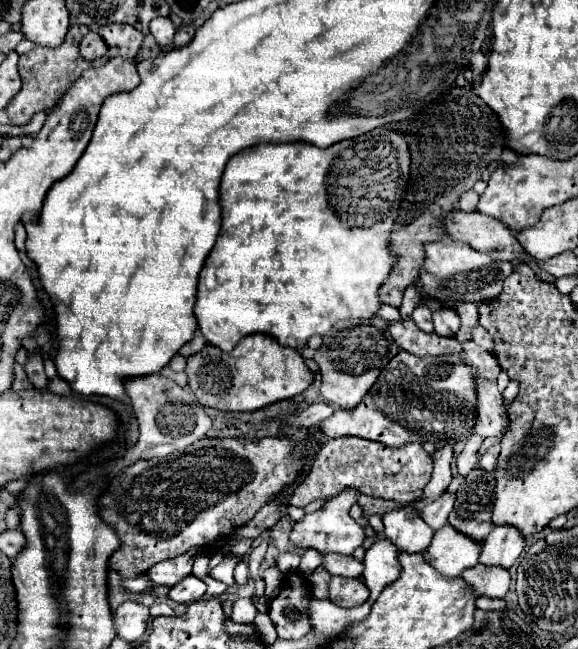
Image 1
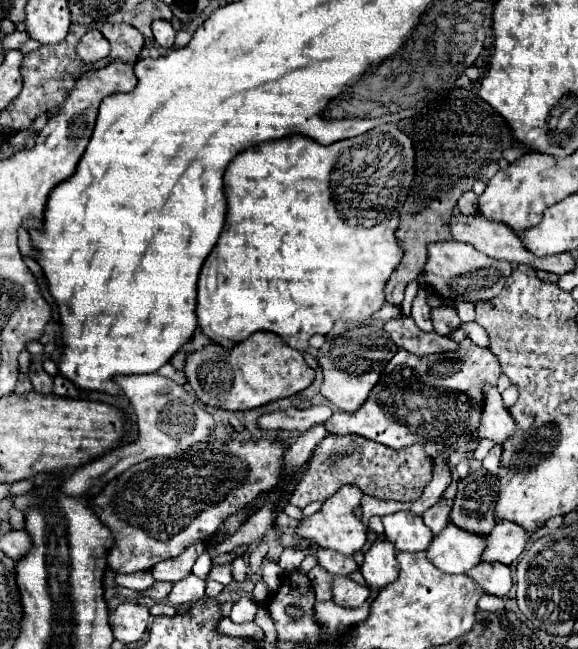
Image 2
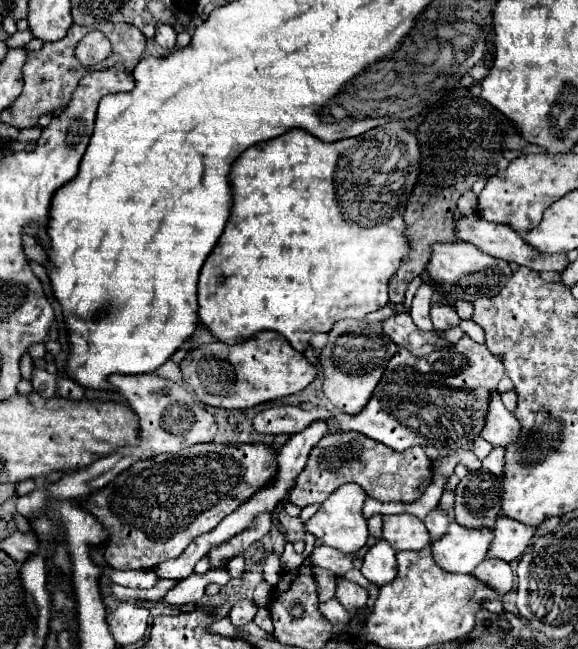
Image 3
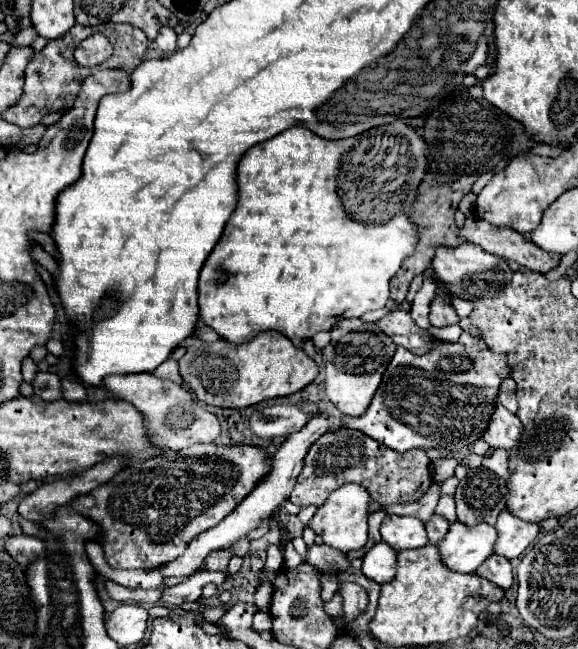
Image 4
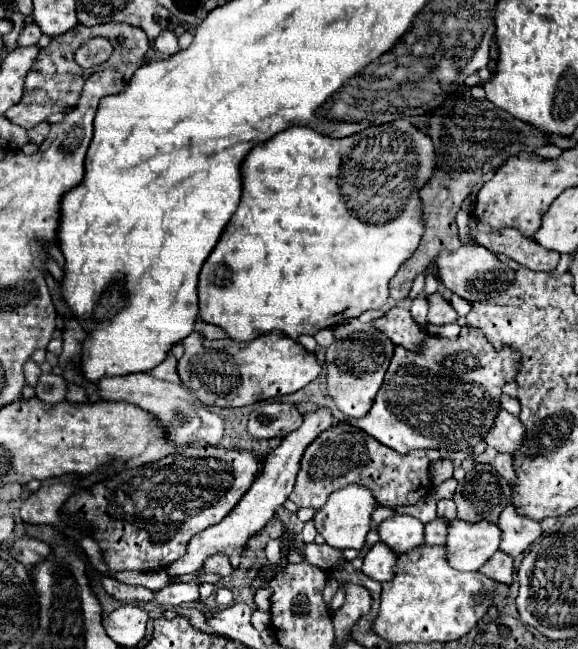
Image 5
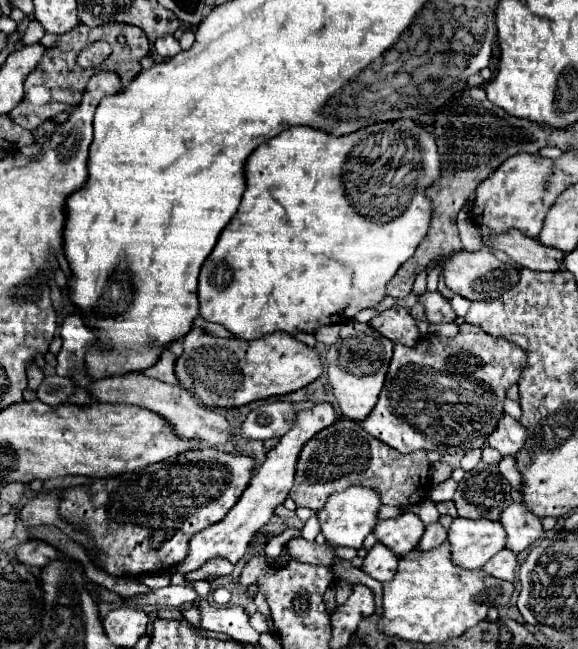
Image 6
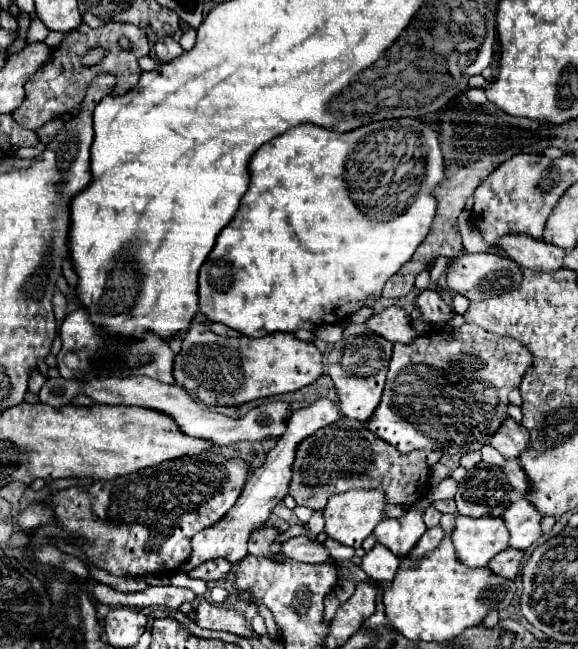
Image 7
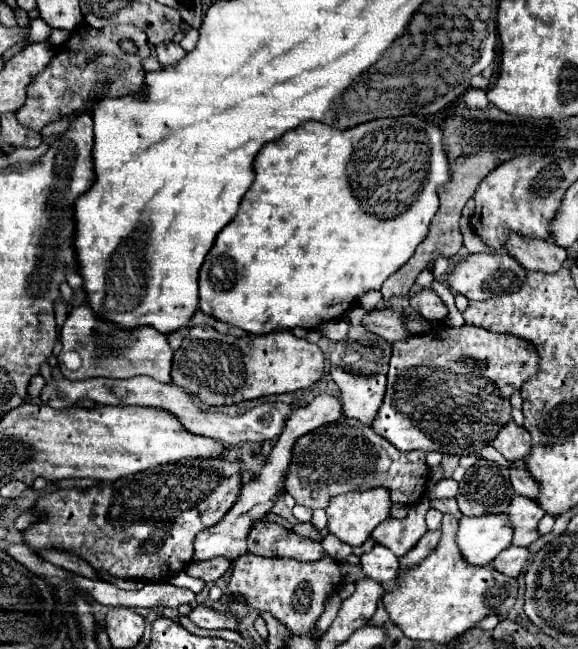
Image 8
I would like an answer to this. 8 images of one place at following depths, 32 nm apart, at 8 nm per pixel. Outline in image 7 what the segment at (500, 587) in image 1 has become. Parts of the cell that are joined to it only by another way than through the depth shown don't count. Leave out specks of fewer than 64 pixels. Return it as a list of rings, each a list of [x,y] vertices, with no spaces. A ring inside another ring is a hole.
[[[506,548],[504,552],[500,552],[498,556],[494,556],[488,562],[488,568],[504,578],[516,578],[516,574],[520,572],[520,568],[524,566],[524,550],[516,550],[516,548]]]

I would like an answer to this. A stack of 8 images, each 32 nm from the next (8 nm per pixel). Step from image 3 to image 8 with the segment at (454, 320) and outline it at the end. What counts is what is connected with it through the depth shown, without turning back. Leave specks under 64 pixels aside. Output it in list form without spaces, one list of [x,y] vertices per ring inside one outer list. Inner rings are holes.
[[[422,288],[410,298],[410,306],[414,312],[424,316],[426,320],[444,320],[448,314],[448,308],[438,298],[438,294],[430,288]]]

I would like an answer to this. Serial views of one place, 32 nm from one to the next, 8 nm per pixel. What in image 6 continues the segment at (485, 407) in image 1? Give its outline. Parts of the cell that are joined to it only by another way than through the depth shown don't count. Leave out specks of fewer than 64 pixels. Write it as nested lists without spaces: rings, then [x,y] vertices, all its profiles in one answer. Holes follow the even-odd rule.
[[[504,414],[500,418],[498,428],[488,436],[488,446],[496,448],[502,456],[516,456],[516,452],[524,448],[526,438],[528,438],[526,428],[512,416]]]

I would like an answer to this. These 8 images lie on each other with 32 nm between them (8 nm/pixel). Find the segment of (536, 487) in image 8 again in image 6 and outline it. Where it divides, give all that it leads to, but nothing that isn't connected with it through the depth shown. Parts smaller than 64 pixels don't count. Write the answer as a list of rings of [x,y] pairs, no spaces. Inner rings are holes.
[[[512,456],[502,458],[502,462],[500,462],[500,472],[502,472],[502,476],[510,482],[510,486],[512,486],[514,490],[520,490],[520,470],[516,468],[516,460],[514,460]]]

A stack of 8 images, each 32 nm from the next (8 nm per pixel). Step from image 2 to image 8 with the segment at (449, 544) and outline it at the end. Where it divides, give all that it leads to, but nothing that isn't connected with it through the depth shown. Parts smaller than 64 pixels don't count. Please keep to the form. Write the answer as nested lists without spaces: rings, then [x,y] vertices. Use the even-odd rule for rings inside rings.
[[[496,514],[496,516],[478,516],[478,518],[460,518],[460,530],[456,534],[458,546],[462,556],[476,566],[492,562],[504,548],[512,544],[512,524],[508,524],[506,514]]]

